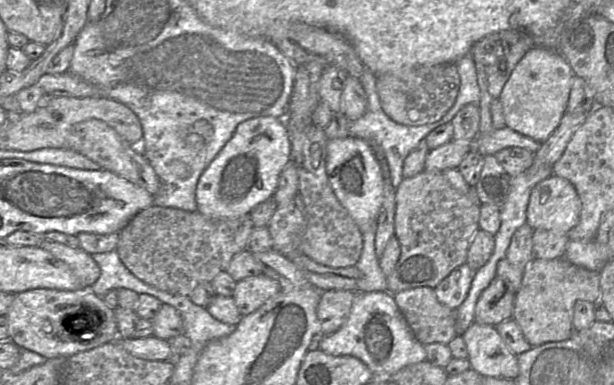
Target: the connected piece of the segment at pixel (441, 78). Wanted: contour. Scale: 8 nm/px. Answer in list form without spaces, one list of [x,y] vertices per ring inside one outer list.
[[[454,63],[416,66],[401,74],[376,77],[376,89],[383,111],[396,123],[421,126],[440,120],[452,107],[460,88],[460,76]]]

